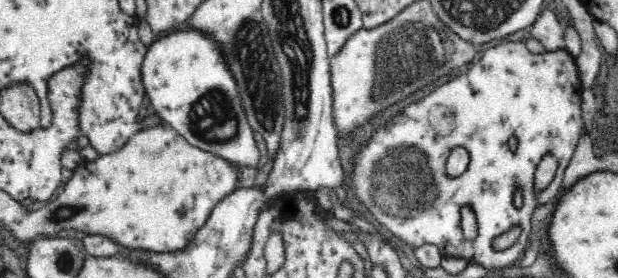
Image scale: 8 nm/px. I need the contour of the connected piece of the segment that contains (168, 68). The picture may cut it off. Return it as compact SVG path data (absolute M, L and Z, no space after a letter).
M187 30L159 38L147 46L140 67L140 83L145 90L145 97L148 97L155 111L153 117L169 124L173 131L185 137L192 145L227 158L237 168L244 165L258 167L260 152L256 149L252 128L240 105L240 99L236 97L236 85L232 85L228 69L224 61L220 61L220 53L212 49L212 43L212 40L204 39L200 32Z

